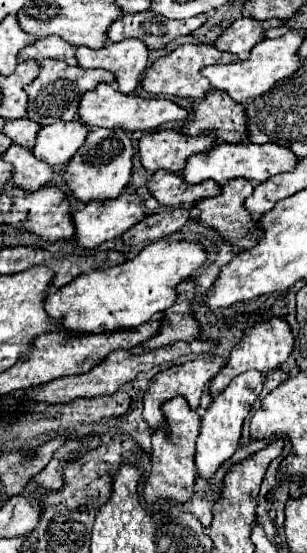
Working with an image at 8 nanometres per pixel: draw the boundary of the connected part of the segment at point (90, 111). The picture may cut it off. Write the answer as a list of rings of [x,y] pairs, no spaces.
[[[99,84],[95,90],[85,92],[79,104],[79,118],[87,126],[101,126],[101,128],[125,128],[129,132],[137,130],[155,130],[165,122],[171,120],[185,120],[189,114],[185,108],[177,106],[165,98],[141,98],[137,94],[121,94],[113,84]]]

